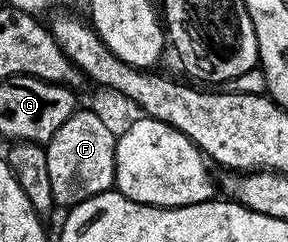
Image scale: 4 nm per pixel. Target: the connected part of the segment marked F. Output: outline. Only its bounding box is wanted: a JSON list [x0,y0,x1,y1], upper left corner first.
[46,109,117,208]

